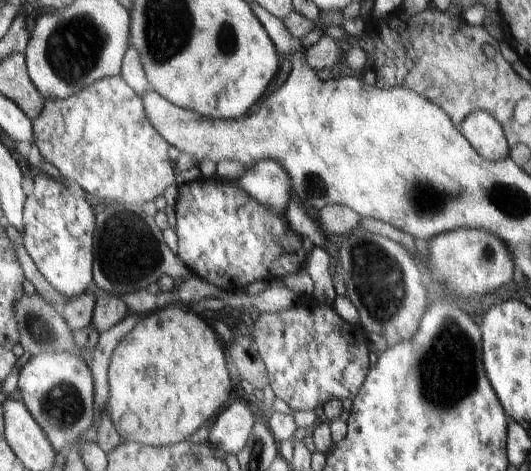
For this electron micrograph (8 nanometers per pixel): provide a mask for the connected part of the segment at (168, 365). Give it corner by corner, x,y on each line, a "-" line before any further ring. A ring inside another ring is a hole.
169,307
154,311
153,314
143,316
142,319
138,320
133,330
119,342
116,350
113,350
108,367
109,397
107,408
111,422
115,429
117,429
117,433
119,433
122,440
134,441
135,443
142,443
143,445
153,447
170,446
188,441
193,433
206,425
207,420
209,420
211,416
215,416
215,414
225,406
225,402
229,400
231,382
226,368
223,344
217,337
216,332
209,328
209,325
201,317
193,314
193,312
184,312
182,308

